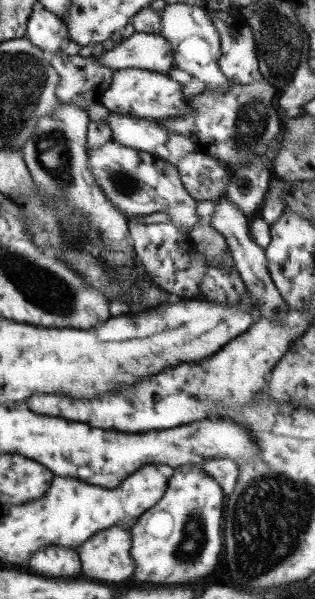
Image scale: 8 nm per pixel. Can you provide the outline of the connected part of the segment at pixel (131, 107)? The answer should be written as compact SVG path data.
M120 69L112 72L112 81L103 92L101 103L108 111L133 114L134 117L161 121L183 116L189 110L189 98L183 97L181 85L166 74L142 69Z

